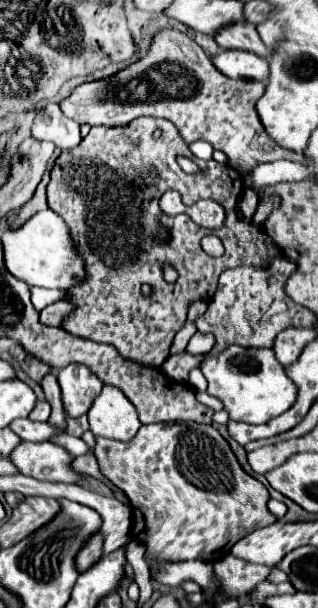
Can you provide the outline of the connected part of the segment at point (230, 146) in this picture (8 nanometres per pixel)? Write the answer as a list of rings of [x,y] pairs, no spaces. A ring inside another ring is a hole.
[[[161,29],[155,33],[151,39],[149,51],[145,57],[135,61],[133,65],[121,69],[119,73],[99,79],[99,81],[89,81],[77,85],[69,97],[65,97],[59,107],[63,115],[67,115],[73,121],[83,121],[87,125],[107,125],[107,127],[117,127],[117,125],[127,125],[135,117],[163,117],[169,119],[181,133],[181,137],[191,143],[191,141],[209,141],[213,149],[219,149],[227,155],[227,163],[237,169],[241,175],[251,173],[257,165],[277,161],[277,159],[301,159],[297,153],[279,147],[265,129],[261,127],[261,121],[257,119],[255,103],[261,97],[263,83],[261,81],[251,81],[251,79],[231,79],[225,77],[221,71],[217,71],[211,63],[211,59],[203,53],[203,49],[185,33],[177,29]]]

